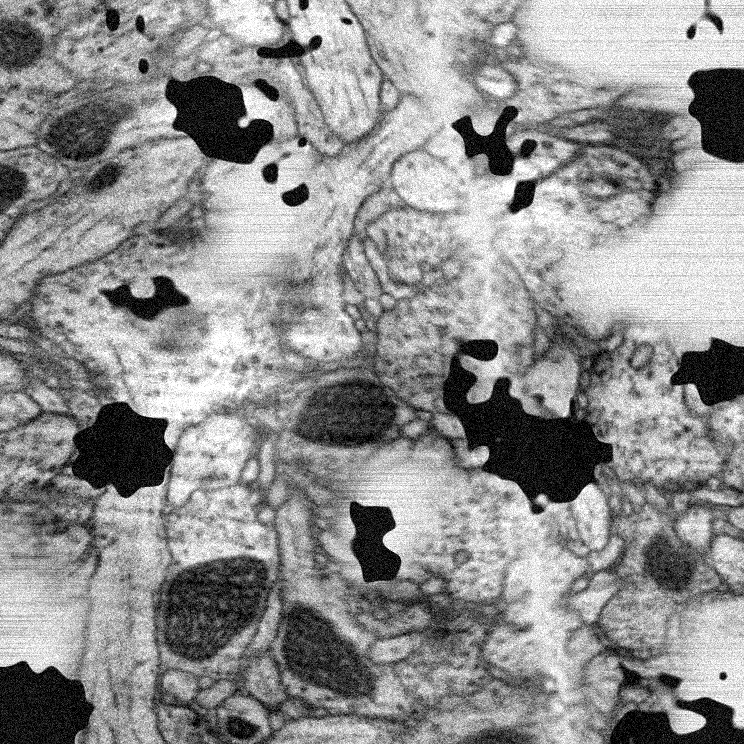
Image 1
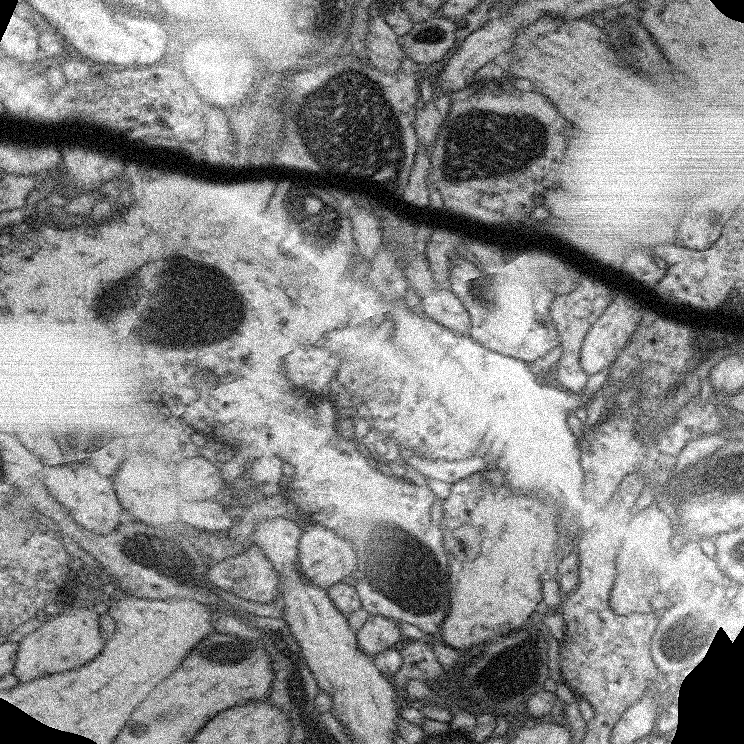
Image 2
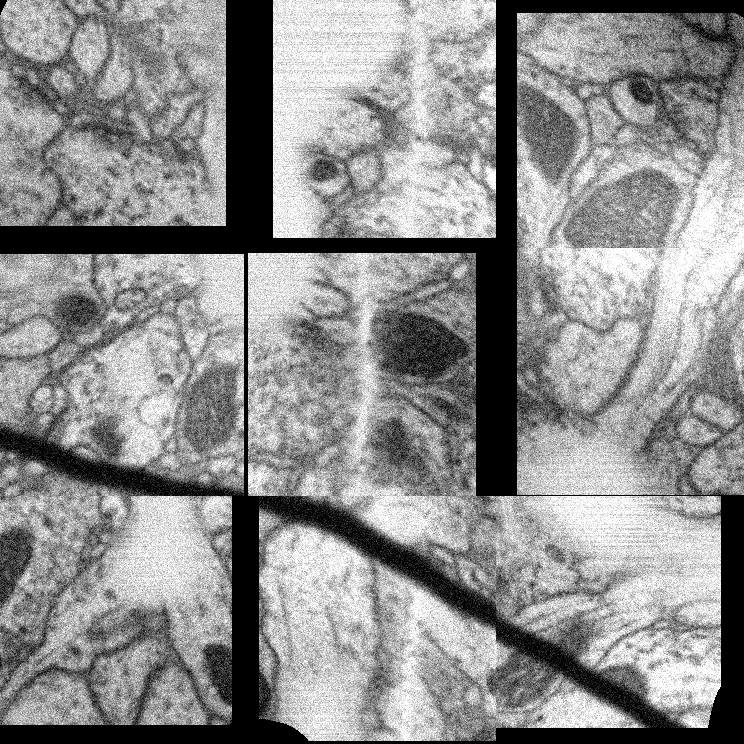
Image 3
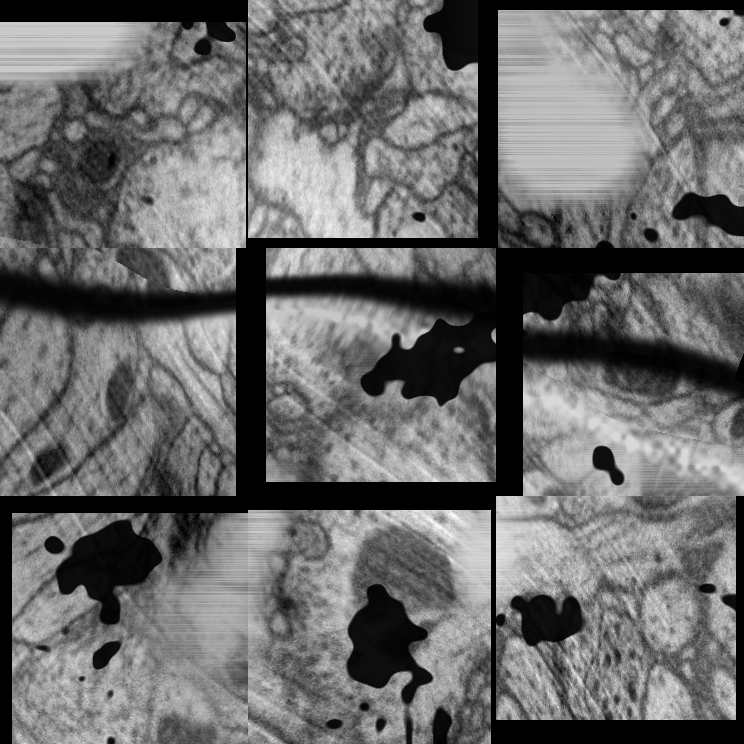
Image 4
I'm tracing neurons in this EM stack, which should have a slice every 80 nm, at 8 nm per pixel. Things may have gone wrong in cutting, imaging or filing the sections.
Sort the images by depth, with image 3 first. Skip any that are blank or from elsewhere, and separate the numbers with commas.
3, 1, 4, 2

